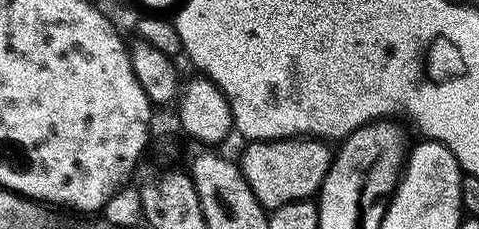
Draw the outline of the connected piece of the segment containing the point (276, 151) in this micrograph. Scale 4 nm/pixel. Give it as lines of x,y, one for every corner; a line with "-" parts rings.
319,138
253,140
243,146
244,153
238,156
240,173
265,210
286,206
286,202
315,197
330,170
334,155
333,149

